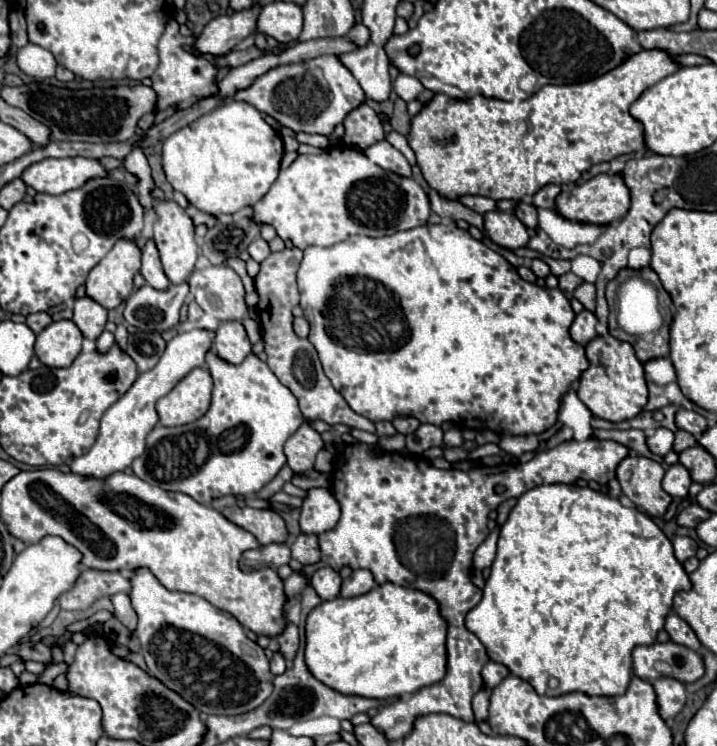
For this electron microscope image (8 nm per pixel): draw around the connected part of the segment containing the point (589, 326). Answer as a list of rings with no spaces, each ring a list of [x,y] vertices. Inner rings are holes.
[[[583,310],[575,316],[575,320],[571,324],[571,338],[577,344],[587,344],[589,340],[593,340],[597,336],[595,326],[597,326],[597,316],[589,310]]]

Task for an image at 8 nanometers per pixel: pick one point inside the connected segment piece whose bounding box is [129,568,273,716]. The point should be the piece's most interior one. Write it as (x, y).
(201, 652)

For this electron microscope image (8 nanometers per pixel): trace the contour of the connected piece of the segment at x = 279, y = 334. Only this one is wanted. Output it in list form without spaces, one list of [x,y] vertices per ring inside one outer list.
[[[285,248],[283,252],[271,252],[269,258],[261,262],[261,270],[255,278],[255,288],[259,292],[257,314],[265,328],[265,354],[271,372],[279,378],[283,386],[287,386],[293,396],[299,400],[299,408],[305,420],[323,420],[327,424],[345,424],[357,430],[375,432],[375,426],[365,416],[355,414],[343,396],[331,386],[329,378],[323,374],[321,362],[313,344],[305,338],[297,338],[293,334],[293,314],[291,308],[299,304],[299,290],[295,284],[295,274],[303,260],[303,252],[299,248]]]

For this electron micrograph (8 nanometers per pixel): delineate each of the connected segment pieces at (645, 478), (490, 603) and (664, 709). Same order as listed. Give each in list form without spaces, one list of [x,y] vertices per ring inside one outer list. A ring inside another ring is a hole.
[[[629,456],[617,466],[617,480],[623,494],[649,516],[663,516],[673,498],[663,490],[663,466],[651,458]]]
[[[569,484],[541,485],[519,496],[507,522],[501,526],[499,542],[497,542],[497,556],[491,566],[491,576],[487,578],[487,584],[483,588],[483,600],[465,616],[465,626],[485,644],[491,660],[505,664],[511,670],[511,674],[517,674],[519,678],[527,680],[541,696],[561,696],[569,692],[581,692],[587,696],[619,696],[627,690],[631,674],[633,674],[631,670],[633,648],[639,644],[653,644],[657,640],[657,632],[663,628],[665,618],[671,612],[673,596],[679,590],[689,590],[689,588],[691,588],[691,580],[683,564],[675,558],[673,544],[645,512],[633,506],[627,508],[617,498],[611,498],[589,487]],[[549,678],[557,680],[555,690],[549,688]]]
[[[657,678],[653,682],[653,688],[657,692],[657,704],[661,710],[661,718],[669,718],[681,712],[685,704],[685,684],[677,682],[675,678]]]

